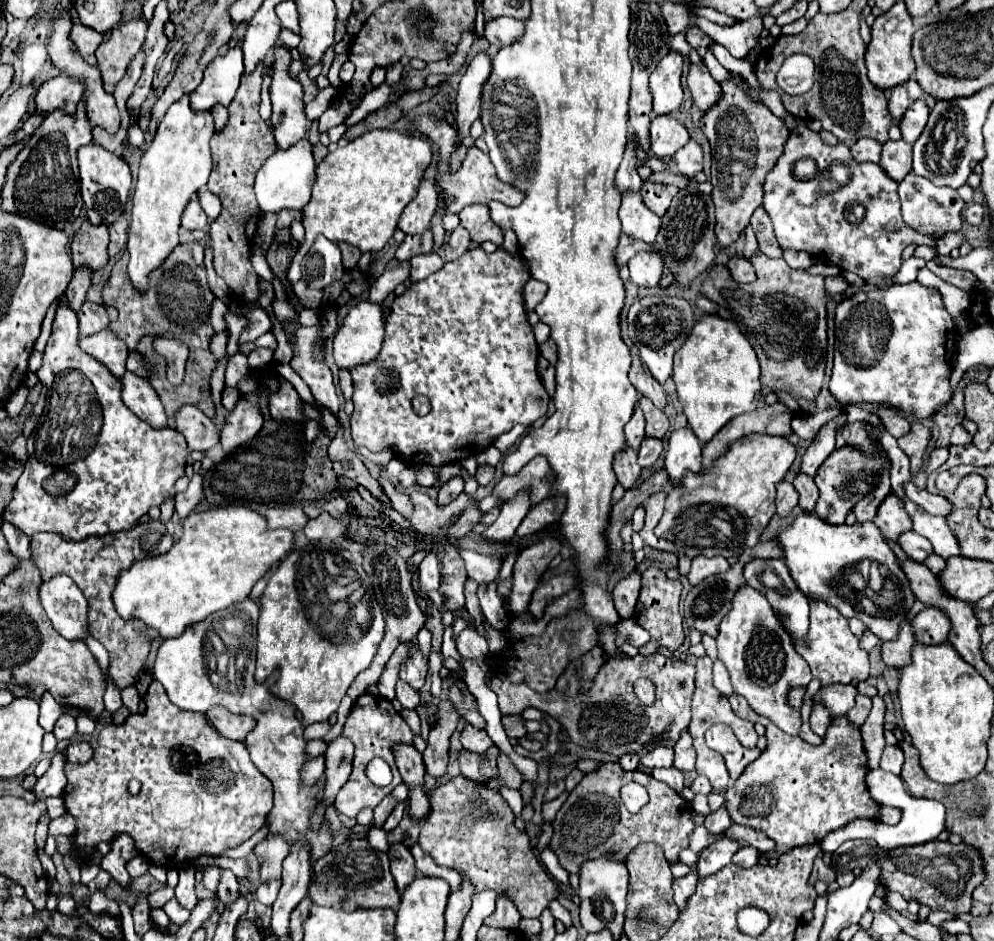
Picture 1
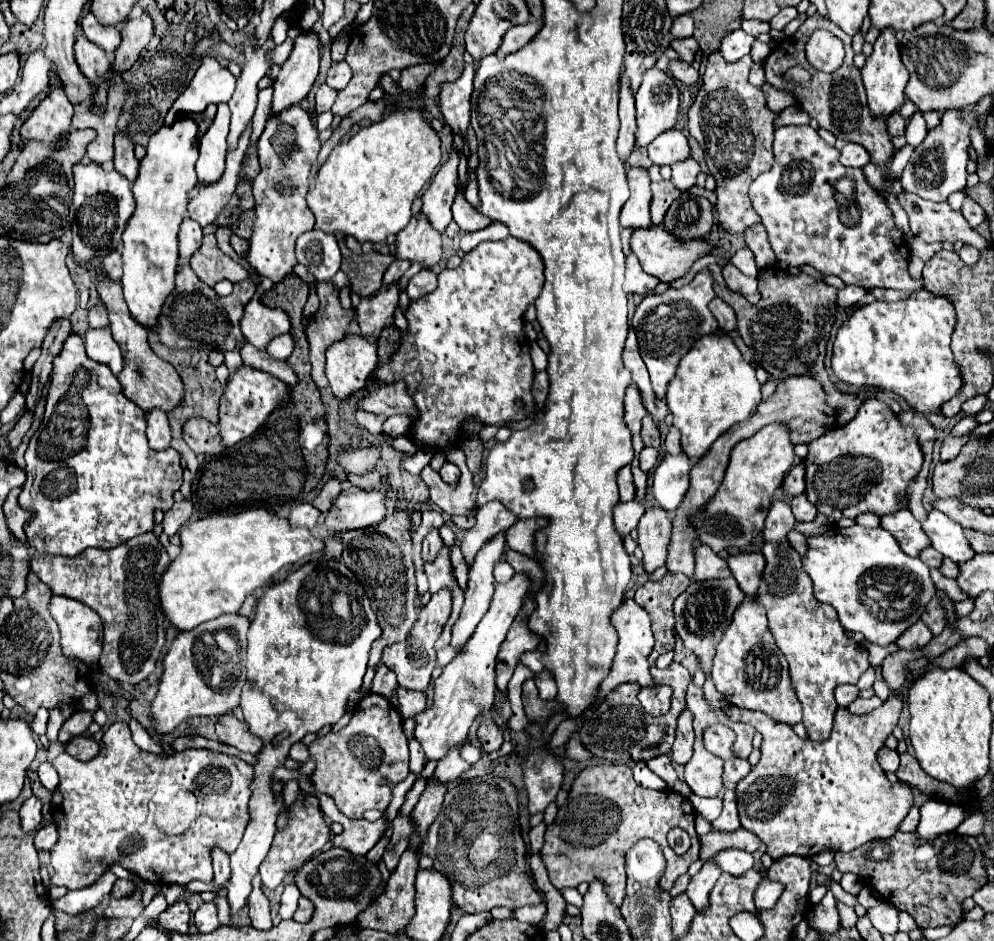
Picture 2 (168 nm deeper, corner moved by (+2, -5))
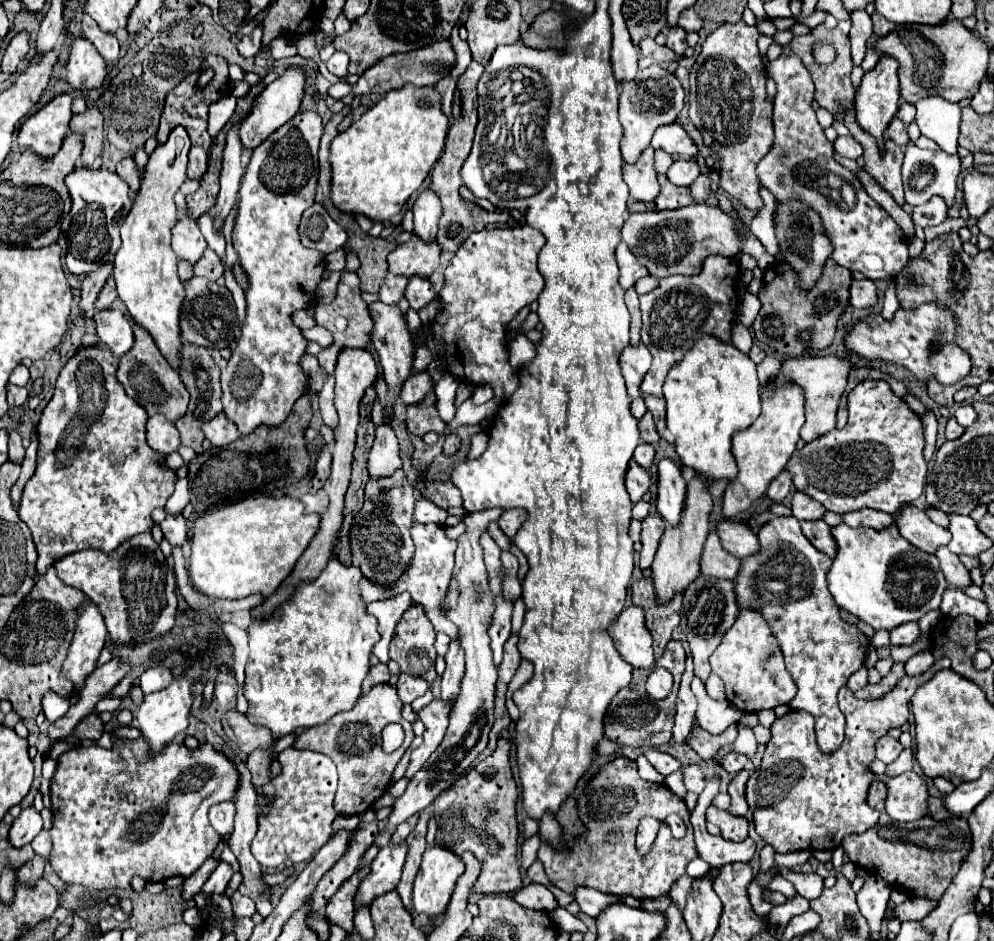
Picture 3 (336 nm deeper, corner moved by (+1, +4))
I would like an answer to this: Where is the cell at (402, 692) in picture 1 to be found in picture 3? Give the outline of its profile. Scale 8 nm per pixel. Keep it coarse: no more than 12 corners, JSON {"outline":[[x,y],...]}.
{"outline":[[401,673],[397,693],[403,703],[413,703],[431,685],[425,679]]}

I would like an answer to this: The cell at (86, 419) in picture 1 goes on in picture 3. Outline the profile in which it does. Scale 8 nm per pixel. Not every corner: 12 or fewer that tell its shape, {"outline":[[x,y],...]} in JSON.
{"outline":[[107,347],[37,425],[19,517],[39,575],[155,525],[175,471]]}

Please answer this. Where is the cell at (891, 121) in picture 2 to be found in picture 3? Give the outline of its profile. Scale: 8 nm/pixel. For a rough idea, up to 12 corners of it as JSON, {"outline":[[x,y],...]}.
{"outline":[[897,117],[887,129],[887,137],[905,147],[909,143],[907,127]]}

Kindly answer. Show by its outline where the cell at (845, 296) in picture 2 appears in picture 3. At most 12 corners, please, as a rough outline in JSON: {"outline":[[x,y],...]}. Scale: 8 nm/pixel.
{"outline":[[853,281],[851,305],[869,309],[877,303],[873,281]]}

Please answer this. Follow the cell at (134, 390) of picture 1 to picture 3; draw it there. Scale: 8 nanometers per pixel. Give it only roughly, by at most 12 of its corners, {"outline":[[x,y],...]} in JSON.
{"outline":[[163,415],[147,421],[147,445],[161,455],[179,447],[179,431]]}

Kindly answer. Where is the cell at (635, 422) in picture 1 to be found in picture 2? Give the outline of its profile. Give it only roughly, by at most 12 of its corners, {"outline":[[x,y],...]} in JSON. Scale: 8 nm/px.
{"outline":[[634,384],[626,390],[624,414],[632,436],[640,432],[646,416],[640,392]]}

